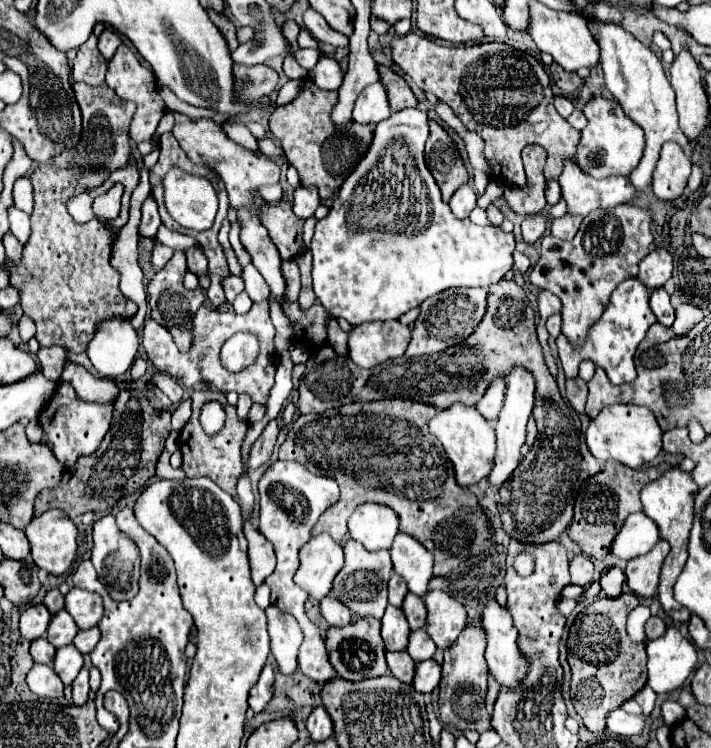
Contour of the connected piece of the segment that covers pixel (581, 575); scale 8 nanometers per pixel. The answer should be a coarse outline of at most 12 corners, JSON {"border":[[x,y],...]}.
{"border":[[576,554],[570,562],[572,584],[588,586],[594,564]]}

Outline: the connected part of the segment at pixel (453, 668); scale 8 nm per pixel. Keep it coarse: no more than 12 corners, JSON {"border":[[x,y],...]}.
{"border":[[482,620],[446,648],[440,720],[486,732]]}

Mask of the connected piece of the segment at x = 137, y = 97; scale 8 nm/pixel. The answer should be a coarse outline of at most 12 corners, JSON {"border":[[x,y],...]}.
{"border":[[120,46],[106,84],[136,102],[130,138],[150,140],[166,106],[154,74]]}

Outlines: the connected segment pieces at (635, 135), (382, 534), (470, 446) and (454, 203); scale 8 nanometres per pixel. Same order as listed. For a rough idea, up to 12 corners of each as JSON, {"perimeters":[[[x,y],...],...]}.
{"perimeters":[[[592,98],[578,166],[594,178],[628,176],[644,132],[616,100]],[[366,502],[350,516],[348,530],[366,550],[388,550],[398,516]],[[452,404],[428,422],[472,486],[494,466],[494,428],[474,408]],[[464,184],[454,192],[450,208],[468,218],[476,206],[474,188]]]}

